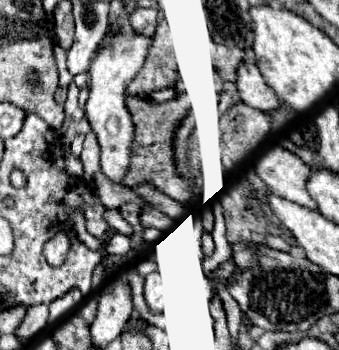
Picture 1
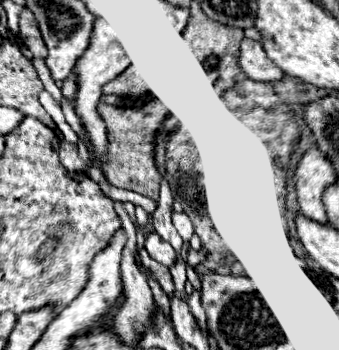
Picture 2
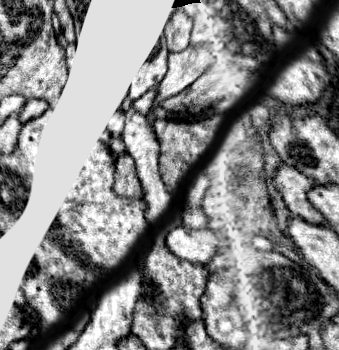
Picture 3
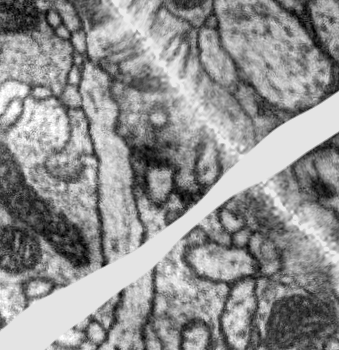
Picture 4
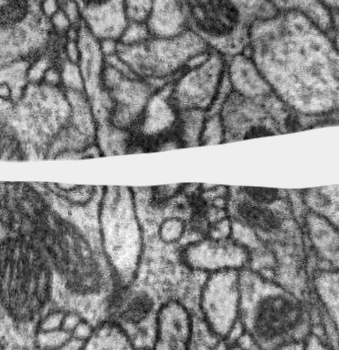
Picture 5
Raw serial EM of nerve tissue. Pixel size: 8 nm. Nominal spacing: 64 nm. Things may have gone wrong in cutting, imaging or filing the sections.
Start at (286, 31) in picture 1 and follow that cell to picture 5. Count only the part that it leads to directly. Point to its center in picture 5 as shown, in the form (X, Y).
(313, 76)

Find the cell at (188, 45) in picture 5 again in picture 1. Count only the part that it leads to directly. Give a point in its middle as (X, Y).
(168, 50)

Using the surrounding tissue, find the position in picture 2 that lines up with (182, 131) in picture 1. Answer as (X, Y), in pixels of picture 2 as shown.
(150, 127)

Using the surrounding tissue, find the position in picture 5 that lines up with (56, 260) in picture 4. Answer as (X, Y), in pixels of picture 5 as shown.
(60, 285)

